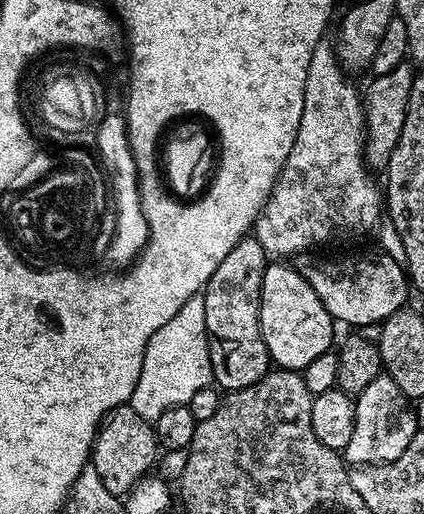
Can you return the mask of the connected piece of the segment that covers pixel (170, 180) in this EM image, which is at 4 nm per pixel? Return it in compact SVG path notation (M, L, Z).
M178 110L178 114L170 114L170 118L158 126L154 146L150 146L154 182L158 182L158 190L166 194L166 202L174 202L174 206L182 206L182 210L202 206L202 202L214 194L214 186L218 186L218 178L222 178L222 162L226 162L222 130L218 130L218 122L214 122L210 114L202 114L202 110Z

